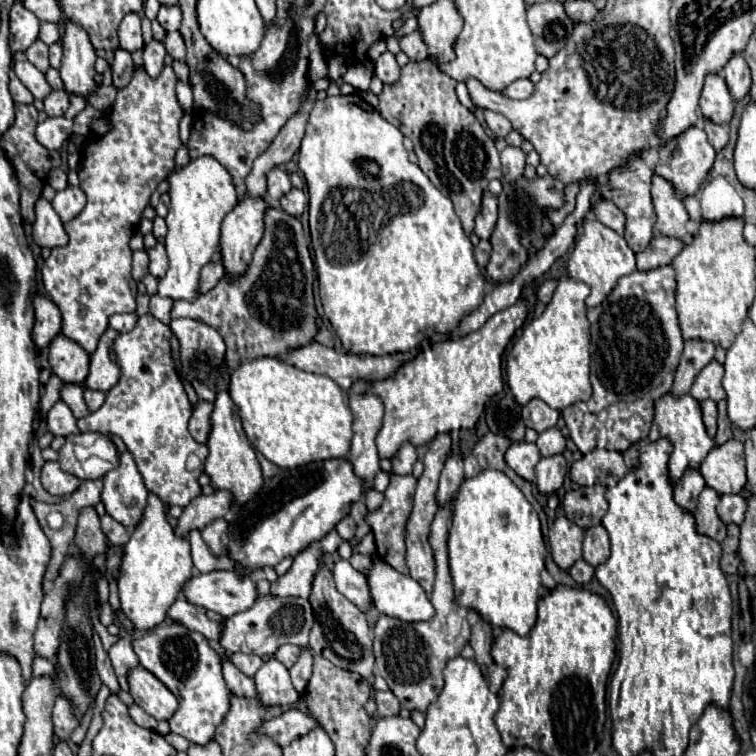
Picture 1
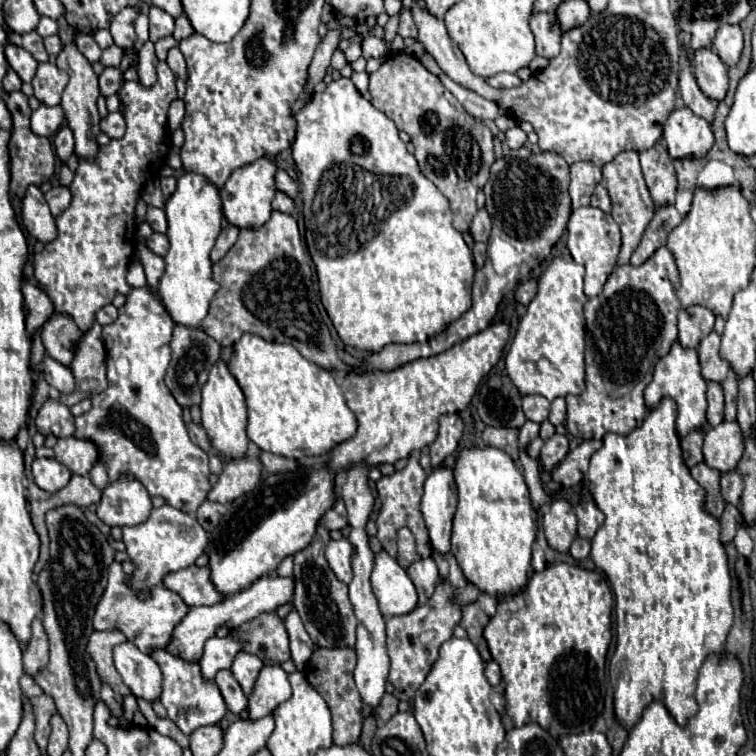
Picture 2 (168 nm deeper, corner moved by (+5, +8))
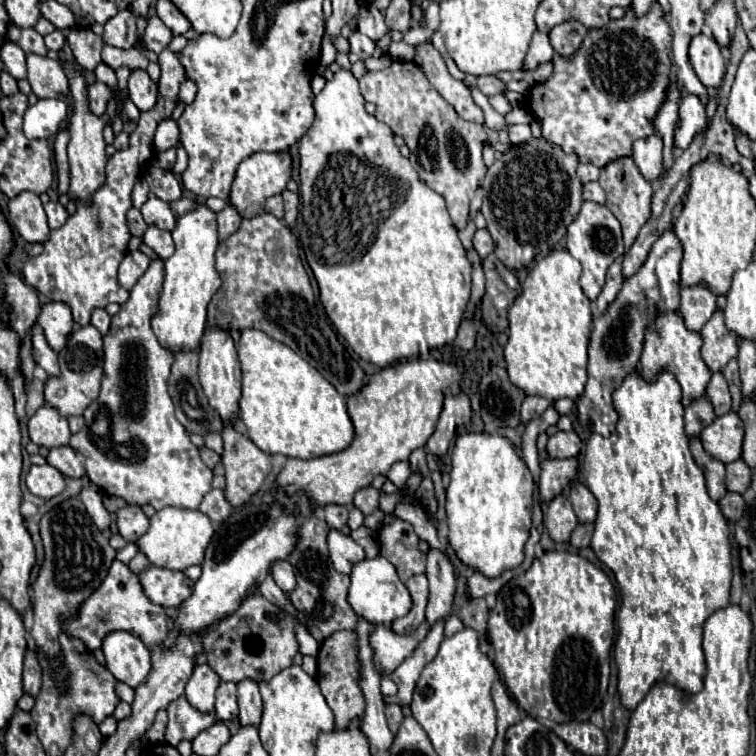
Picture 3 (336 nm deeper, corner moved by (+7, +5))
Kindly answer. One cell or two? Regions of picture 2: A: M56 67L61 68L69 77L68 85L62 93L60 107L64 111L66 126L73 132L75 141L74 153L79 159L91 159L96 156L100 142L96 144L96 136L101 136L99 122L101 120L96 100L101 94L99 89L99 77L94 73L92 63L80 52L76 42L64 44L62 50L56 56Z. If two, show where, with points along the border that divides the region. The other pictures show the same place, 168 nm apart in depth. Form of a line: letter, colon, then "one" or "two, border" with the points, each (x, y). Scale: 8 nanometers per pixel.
A: one

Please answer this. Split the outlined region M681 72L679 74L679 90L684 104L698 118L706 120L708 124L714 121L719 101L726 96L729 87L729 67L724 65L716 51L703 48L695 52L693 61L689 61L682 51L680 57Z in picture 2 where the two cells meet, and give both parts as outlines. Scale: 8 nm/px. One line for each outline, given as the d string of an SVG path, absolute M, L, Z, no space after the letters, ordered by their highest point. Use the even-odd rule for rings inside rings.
M703 48L695 52L691 63L698 88L710 98L721 101L729 87L729 67L724 65L716 51Z
M682 51L680 57L681 72L679 74L679 90L682 95L684 104L694 113L698 118L706 120L708 124L714 121L716 109L719 101L710 100L698 88L696 78L693 75L693 68L691 68L691 61L685 57L685 52Z

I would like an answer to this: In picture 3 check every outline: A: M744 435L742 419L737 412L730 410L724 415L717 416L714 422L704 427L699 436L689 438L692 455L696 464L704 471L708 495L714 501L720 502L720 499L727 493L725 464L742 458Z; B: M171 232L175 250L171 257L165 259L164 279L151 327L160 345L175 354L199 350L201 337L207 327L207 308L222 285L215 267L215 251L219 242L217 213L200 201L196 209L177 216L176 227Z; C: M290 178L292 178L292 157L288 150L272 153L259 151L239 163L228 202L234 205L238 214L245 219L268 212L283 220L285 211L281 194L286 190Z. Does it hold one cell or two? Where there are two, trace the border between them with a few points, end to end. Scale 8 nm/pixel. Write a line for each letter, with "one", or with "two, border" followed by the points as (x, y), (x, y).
A: two, border (699, 435), (703, 448), (711, 456), (725, 463)
B: one
C: two, border (280, 194), (274, 194), (265, 201), (263, 205), (265, 211)

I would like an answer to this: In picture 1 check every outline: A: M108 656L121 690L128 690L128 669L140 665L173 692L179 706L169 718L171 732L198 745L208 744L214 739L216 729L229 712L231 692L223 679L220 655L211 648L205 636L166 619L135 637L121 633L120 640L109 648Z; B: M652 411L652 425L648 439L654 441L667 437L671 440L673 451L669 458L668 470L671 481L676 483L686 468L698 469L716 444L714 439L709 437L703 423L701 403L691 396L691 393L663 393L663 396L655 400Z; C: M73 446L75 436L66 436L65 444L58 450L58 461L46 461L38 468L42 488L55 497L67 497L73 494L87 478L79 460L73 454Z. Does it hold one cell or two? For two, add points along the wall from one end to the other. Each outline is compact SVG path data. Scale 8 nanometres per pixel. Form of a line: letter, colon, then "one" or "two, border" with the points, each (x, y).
A: two, border (134, 637), (131, 645), (140, 664)
B: one
C: two, border (58, 460), (58, 464), (65, 471), (74, 474), (81, 481)

